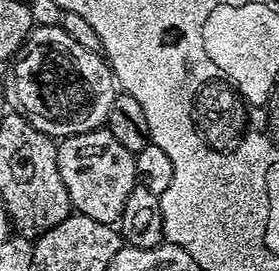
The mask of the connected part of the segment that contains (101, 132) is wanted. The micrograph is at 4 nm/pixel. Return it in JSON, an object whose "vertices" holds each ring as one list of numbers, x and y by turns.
{"vertices":[[102,127,64,138,57,147,57,162,70,206,87,215,87,219,99,219,99,223,116,226,128,195,139,183,134,153,127,151,127,147,123,147,107,127]]}

